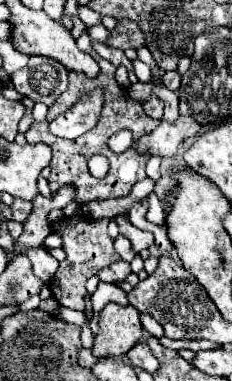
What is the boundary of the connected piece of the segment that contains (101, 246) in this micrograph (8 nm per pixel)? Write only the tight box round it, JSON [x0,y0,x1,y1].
[52,218,120,310]

